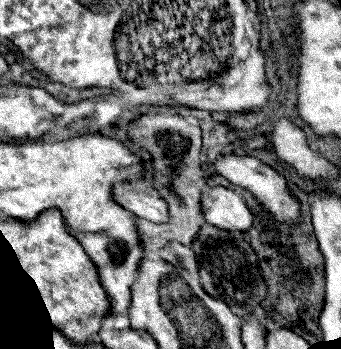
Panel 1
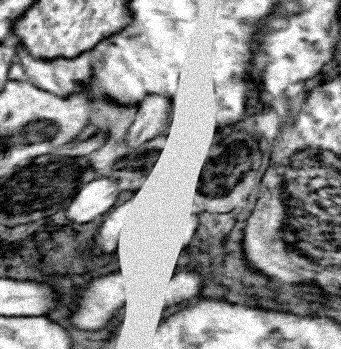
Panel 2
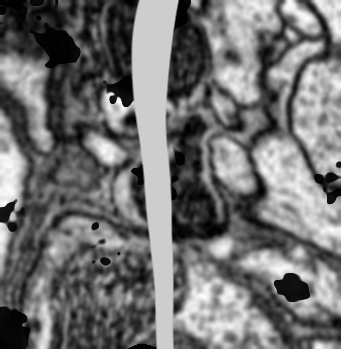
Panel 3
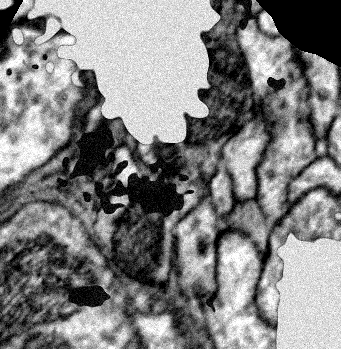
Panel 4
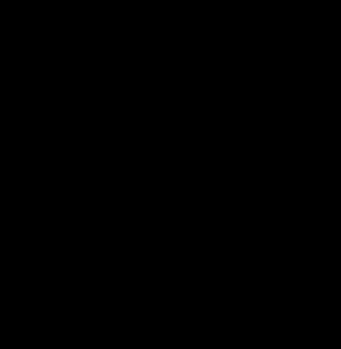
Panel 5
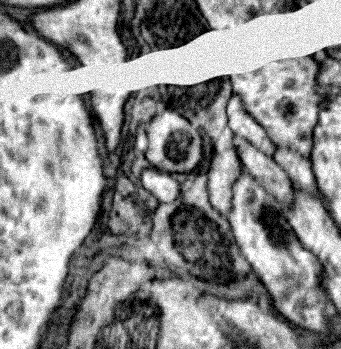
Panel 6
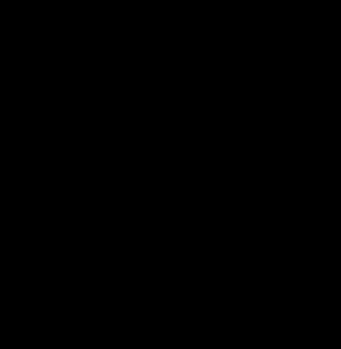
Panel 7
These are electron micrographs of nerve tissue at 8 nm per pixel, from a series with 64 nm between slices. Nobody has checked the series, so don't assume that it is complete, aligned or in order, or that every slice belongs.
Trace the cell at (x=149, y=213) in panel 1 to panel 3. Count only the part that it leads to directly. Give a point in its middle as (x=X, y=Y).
(x=232, y=164)

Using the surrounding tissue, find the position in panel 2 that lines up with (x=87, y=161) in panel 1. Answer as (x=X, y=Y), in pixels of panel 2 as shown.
(x=219, y=92)

